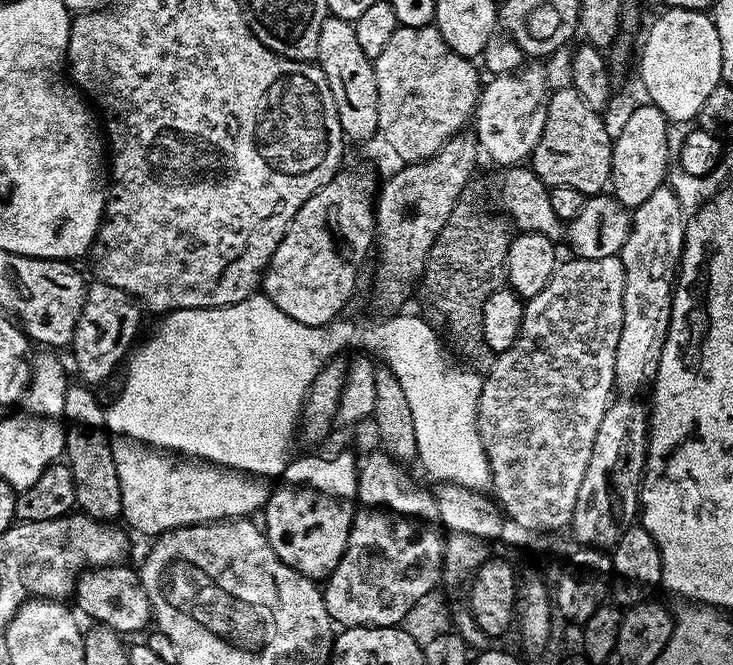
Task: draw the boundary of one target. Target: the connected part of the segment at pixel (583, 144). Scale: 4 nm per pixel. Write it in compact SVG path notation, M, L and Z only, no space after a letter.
M557 88L548 97L548 113L542 134L530 157L536 177L549 188L570 186L587 198L603 193L612 179L613 133L604 125L605 117L586 106L577 88Z

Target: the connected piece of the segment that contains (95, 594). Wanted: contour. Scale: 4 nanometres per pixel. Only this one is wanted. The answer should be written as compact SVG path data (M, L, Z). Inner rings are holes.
M127 563L110 565L106 568L90 568L83 572L76 581L74 593L75 607L92 619L97 625L109 628L121 634L140 632L147 624L153 623L150 598L146 586L140 580L140 573L135 567L127 568Z

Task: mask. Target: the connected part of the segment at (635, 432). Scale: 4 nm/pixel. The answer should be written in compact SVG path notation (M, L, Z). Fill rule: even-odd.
M616 398L602 414L598 434L594 434L594 450L590 450L590 462L586 462L586 474L582 474L578 502L574 502L570 533L577 545L611 549L629 523L628 516L637 515L644 465L648 463L650 427L649 409L640 402L636 398Z

